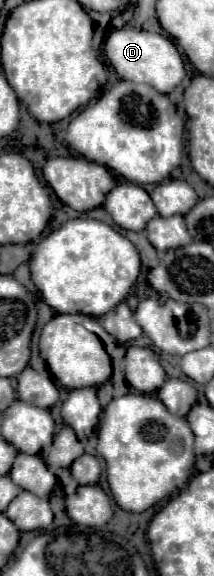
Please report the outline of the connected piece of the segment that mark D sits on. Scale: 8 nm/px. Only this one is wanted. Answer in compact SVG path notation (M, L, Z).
M122 28L112 30L112 34L106 38L106 58L116 68L118 76L124 80L136 80L142 84L152 84L158 92L172 92L184 78L184 62L178 54L178 48L174 42L162 34L146 32L146 30L134 30L134 28Z

